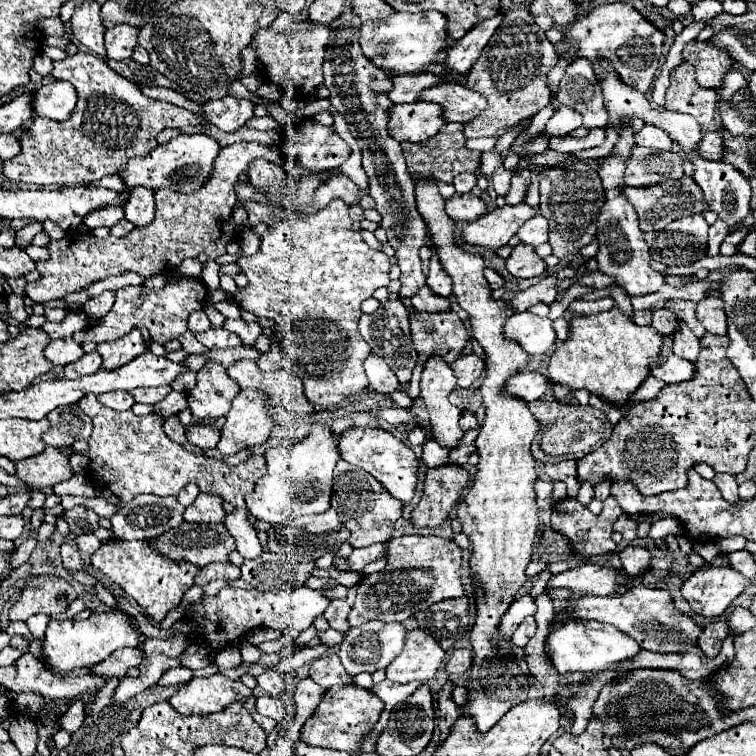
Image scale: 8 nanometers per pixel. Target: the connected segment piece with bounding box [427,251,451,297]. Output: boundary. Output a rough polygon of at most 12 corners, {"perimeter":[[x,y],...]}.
{"perimeter":[[429,263],[427,285],[439,297],[451,297],[449,275],[437,263]]}

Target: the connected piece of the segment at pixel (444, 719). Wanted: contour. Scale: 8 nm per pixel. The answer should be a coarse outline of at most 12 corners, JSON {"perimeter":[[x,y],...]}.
{"perimeter":[[451,679],[437,693],[437,725],[441,741],[457,717]]}

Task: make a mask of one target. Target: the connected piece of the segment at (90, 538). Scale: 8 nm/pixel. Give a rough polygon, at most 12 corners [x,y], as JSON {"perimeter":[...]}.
{"perimeter":[[91,535],[77,537],[83,555],[91,555],[101,541]]}

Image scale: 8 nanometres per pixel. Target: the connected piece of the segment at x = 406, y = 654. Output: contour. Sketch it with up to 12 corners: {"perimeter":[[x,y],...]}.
{"perimeter":[[423,629],[409,631],[387,667],[397,683],[427,681],[445,651]]}

